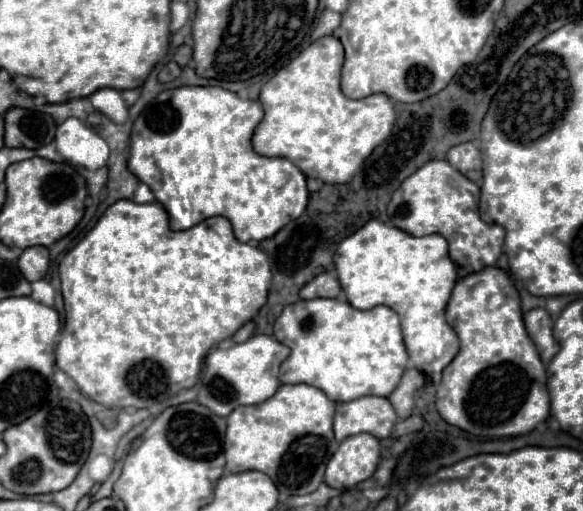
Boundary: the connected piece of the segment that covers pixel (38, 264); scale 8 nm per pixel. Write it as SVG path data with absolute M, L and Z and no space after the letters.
M31 247L25 249L17 261L19 271L23 273L23 277L27 277L27 281L39 281L43 279L43 275L47 273L49 267L49 251L47 247Z

